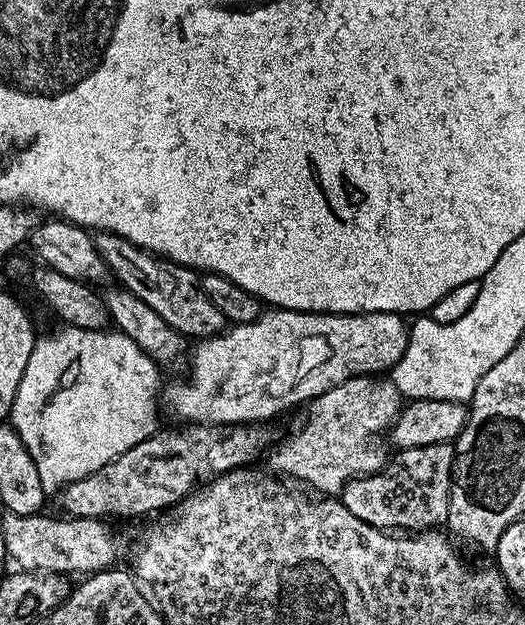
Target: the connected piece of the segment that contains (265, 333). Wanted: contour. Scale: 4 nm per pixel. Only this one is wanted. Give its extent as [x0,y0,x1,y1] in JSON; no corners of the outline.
[160,308,408,425]

